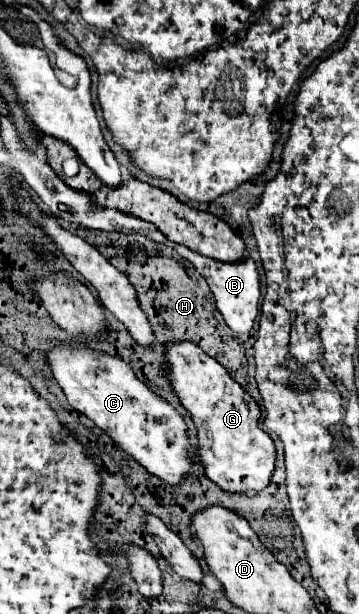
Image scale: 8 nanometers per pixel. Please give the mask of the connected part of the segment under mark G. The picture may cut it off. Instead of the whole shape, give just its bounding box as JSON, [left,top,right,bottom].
[166,341,276,497]

